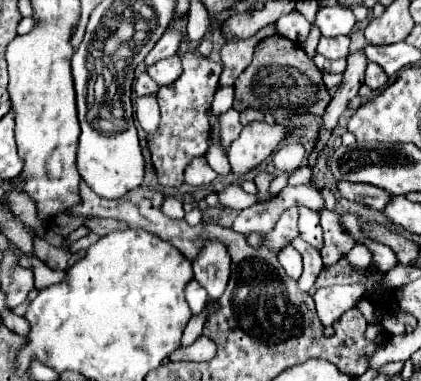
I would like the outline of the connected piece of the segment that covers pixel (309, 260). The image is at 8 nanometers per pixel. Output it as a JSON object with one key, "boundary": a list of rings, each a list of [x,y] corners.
{"boundary":[[[300,237],[295,238],[291,244],[298,250],[303,259],[303,272],[300,276],[300,288],[304,292],[308,292],[312,288],[312,284],[316,282],[320,270],[322,270],[322,258],[320,251],[313,248]]]}

